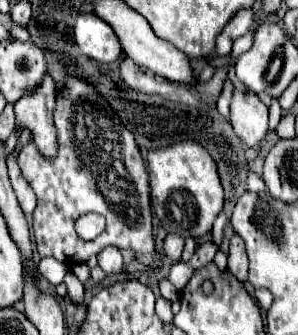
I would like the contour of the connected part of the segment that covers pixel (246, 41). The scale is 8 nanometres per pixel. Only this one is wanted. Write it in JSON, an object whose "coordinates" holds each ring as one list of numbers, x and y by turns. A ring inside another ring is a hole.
{"coordinates":[[250,31,250,33,242,35,238,41,234,41,234,47,232,47,232,57,236,59,236,57,238,57,238,55,242,55,248,47,252,47,252,39,254,39,254,33]]}

